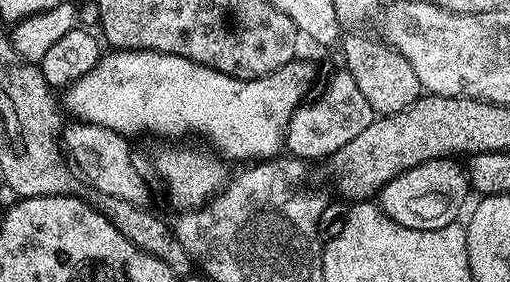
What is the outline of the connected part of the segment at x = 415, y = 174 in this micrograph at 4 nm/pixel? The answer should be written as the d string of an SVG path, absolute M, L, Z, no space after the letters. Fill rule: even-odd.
M453 158L433 159L400 173L380 192L380 206L391 219L408 229L444 229L459 218L466 203L468 175L457 167Z

